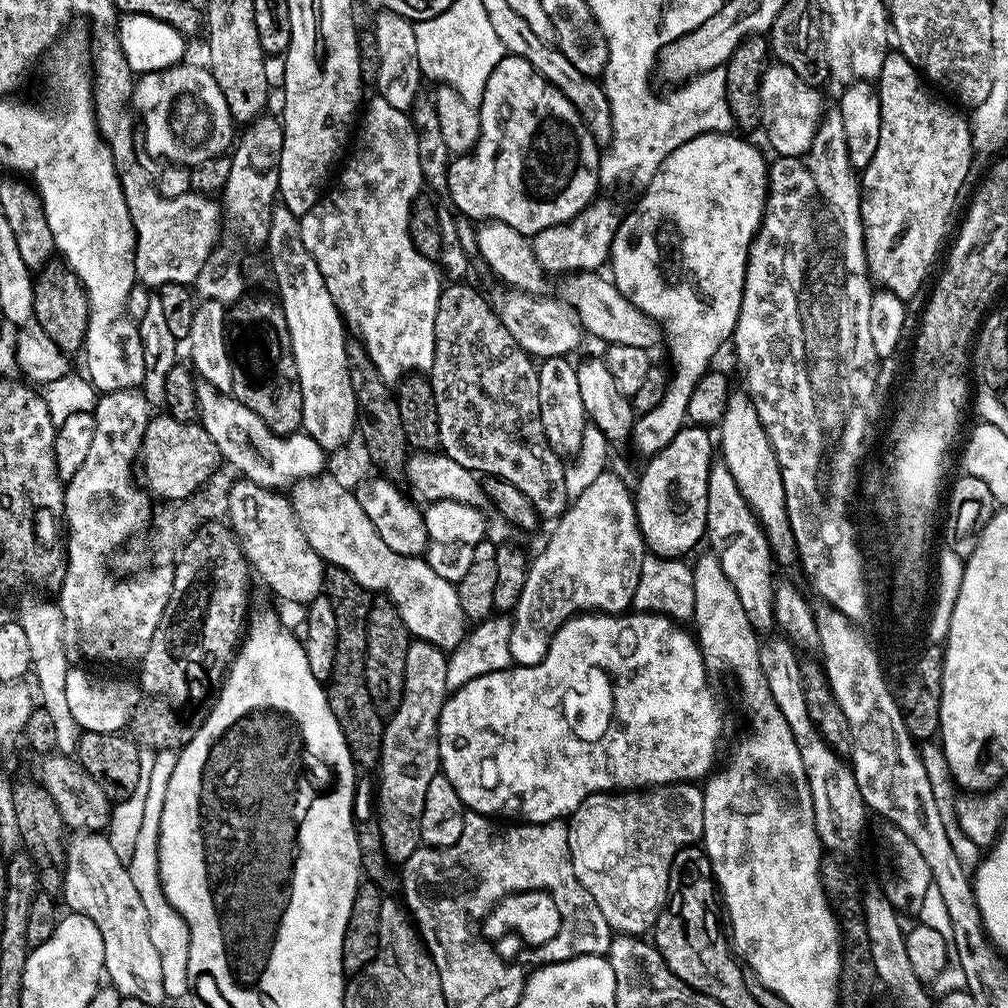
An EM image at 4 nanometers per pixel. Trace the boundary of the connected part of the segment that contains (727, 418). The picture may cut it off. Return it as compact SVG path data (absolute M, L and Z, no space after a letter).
M736 390L731 393L724 417L718 423L718 430L720 430L718 446L719 449L721 446L724 450L722 462L727 465L740 493L752 507L756 519L760 521L760 526L764 530L764 535L768 537L768 546L772 549L775 559L781 560L784 564L790 563L791 560L793 563L794 545L792 531L788 525L778 458L774 454L766 430L760 425L760 419L756 416L751 399L743 391L740 392Z

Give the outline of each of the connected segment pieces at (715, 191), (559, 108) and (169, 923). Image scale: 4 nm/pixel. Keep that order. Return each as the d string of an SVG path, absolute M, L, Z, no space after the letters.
M723 132L706 133L704 136L694 137L692 141L678 146L660 163L659 170L652 175L652 180L641 191L644 193L641 194L636 209L629 216L625 215L621 219L614 234L614 242L610 253L610 269L612 268L610 279L630 303L662 326L663 335L666 337L666 346L668 342L668 352L672 355L673 368L670 368L671 375L668 377L668 389L662 398L662 402L658 402L658 406L654 406L654 410L637 415L636 423L632 426L631 443L636 443L637 450L644 455L644 458L650 458L656 452L670 446L674 434L678 434L681 428L685 427L688 420L687 406L690 403L690 396L694 393L695 386L710 370L711 364L708 363L715 358L716 351L728 339L731 341L736 331L738 314L744 297L744 279L748 273L748 250L752 246L752 241L756 238L760 223L764 220L764 205L768 198L768 169L770 164L767 159L764 161L763 154L750 141L739 140L734 135Z
M505 54L486 82L478 111L480 137L475 148L470 154L457 155L448 170L447 195L461 217L473 222L497 220L532 238L550 226L565 224L597 199L601 149L594 142L590 130L586 130L578 110L570 106L566 94L542 78L530 62Z
M157 751L151 771L150 788L146 795L146 806L143 807L142 826L139 827L135 841L134 854L128 865L130 879L142 897L142 906L146 906L146 918L150 918L150 942L158 949L158 959L162 962L162 986L165 997L189 995L190 977L190 930L184 919L170 906L160 881L160 863L158 862L158 846L160 845L160 827L162 826L162 808L166 806L166 786L170 782L170 774L174 774L177 753L175 751Z

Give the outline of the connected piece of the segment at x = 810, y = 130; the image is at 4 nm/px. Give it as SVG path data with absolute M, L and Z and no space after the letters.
M772 62L761 71L760 111L762 113L762 128L763 131L768 131L768 140L772 143L777 157L801 156L808 150L816 133L816 128L820 125L822 115L820 92L819 87L802 82L802 78L798 78L798 74L794 74L794 70L790 70L790 66L785 64Z

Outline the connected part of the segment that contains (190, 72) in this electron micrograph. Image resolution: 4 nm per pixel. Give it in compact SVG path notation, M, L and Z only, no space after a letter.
M181 62L157 72L143 73L133 83L135 115L144 123L143 147L153 156L170 164L199 166L233 147L234 121L230 106L207 67Z

